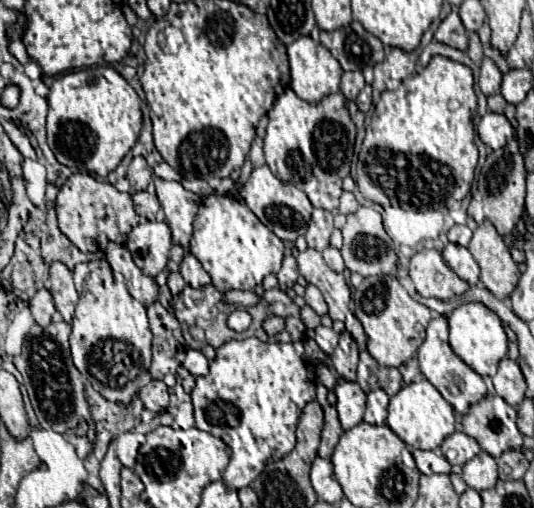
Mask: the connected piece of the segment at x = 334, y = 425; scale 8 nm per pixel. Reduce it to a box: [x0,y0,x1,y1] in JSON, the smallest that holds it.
[318,392,344,458]

